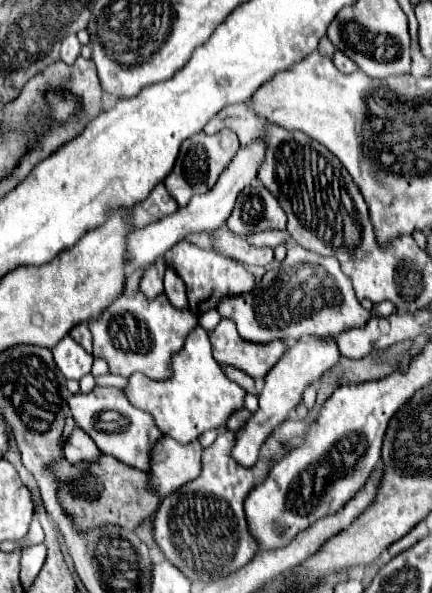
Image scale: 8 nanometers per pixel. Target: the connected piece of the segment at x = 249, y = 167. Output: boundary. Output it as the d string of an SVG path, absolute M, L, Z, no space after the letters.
M255 141L253 145L249 145L249 149L241 149L237 153L237 157L229 163L225 173L221 173L217 185L209 193L193 197L177 213L173 213L169 217L163 217L161 221L153 223L153 225L131 231L129 237L127 237L127 271L137 271L141 267L149 267L155 259L163 257L177 241L185 239L189 233L219 229L229 219L229 215L233 211L233 205L235 205L235 199L241 193L241 189L245 189L245 185L249 185L257 177L257 173L255 173L257 171L257 161L261 161L263 155L265 155L265 149L263 149L261 141Z

